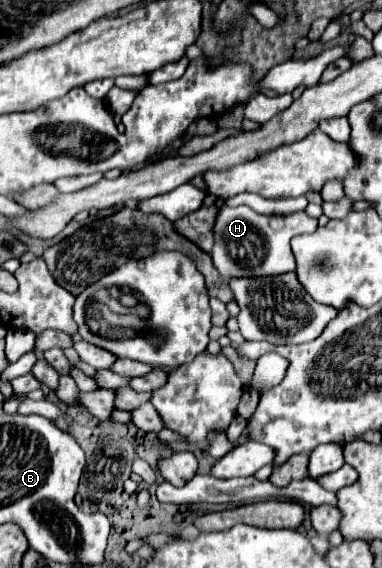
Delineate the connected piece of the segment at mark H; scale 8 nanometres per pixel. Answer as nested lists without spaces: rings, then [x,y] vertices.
[[[221,206],[215,222],[215,246],[211,252],[213,264],[223,278],[233,276],[277,276],[295,270],[295,254],[291,252],[291,238],[305,232],[315,232],[317,220],[305,212],[289,216],[263,216],[247,206]]]

